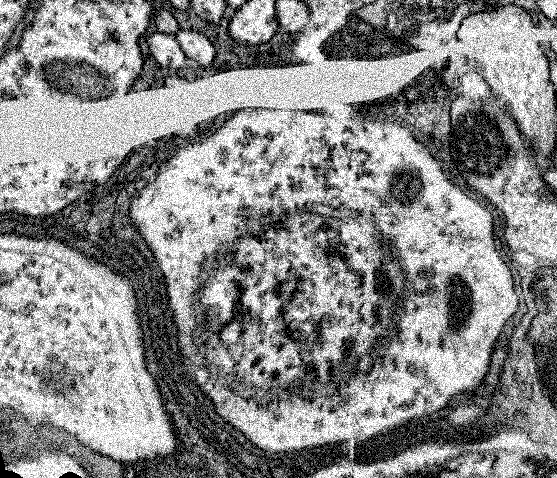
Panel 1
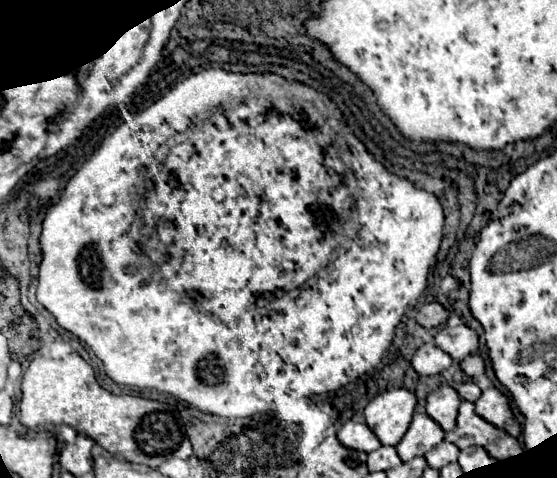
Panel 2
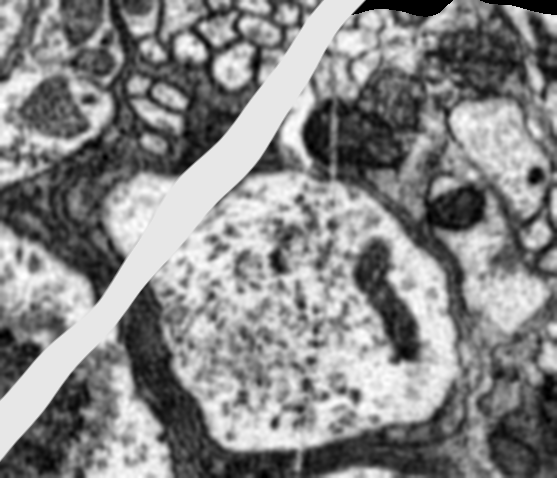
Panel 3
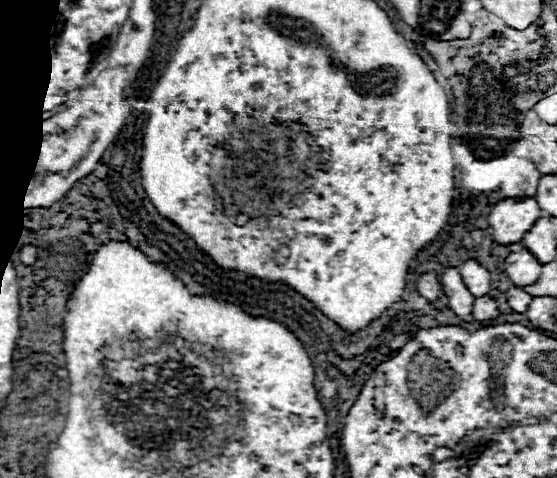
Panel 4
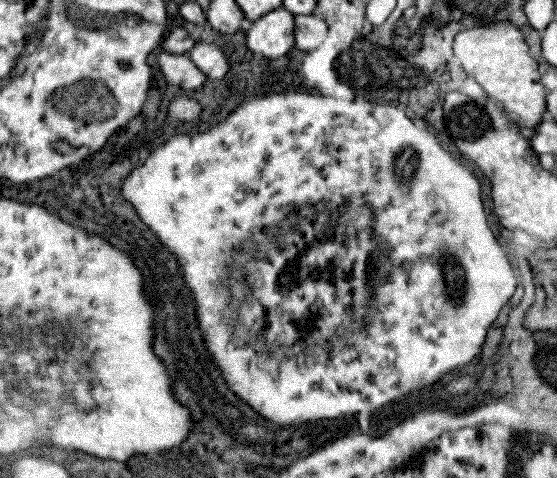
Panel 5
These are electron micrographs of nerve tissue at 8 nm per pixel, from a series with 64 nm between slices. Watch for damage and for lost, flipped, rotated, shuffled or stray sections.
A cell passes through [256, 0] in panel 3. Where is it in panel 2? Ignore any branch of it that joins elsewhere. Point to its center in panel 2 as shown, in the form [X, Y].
[407, 473]

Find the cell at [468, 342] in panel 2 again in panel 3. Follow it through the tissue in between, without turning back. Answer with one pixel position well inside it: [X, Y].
[160, 119]

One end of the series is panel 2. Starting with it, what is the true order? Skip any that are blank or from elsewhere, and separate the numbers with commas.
2, 1, 5, 4, 3

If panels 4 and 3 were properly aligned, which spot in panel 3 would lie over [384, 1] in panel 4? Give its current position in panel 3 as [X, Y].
[453, 262]

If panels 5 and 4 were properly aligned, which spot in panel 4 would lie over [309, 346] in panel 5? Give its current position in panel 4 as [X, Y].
[206, 162]

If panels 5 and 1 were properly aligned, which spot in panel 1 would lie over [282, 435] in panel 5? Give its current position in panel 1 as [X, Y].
[276, 458]

